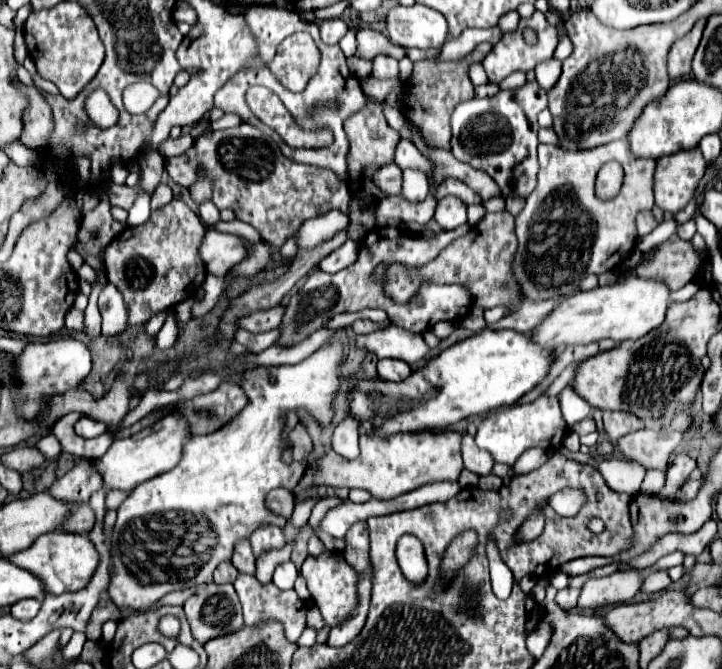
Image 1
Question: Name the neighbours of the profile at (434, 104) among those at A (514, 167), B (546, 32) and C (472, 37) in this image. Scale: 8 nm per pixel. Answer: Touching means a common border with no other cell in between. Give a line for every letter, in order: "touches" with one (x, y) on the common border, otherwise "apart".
A: touches (450, 118)
B: touches (487, 54)
C: touches (466, 54)

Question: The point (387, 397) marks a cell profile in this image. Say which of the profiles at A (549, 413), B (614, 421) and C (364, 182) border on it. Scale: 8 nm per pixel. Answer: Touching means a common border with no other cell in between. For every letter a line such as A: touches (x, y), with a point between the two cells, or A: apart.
A: touches (500, 407)
B: apart
C: apart

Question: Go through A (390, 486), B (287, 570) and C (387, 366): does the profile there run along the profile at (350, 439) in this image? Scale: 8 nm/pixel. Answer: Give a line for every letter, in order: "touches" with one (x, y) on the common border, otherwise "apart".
A: touches (344, 456)
B: apart
C: apart

